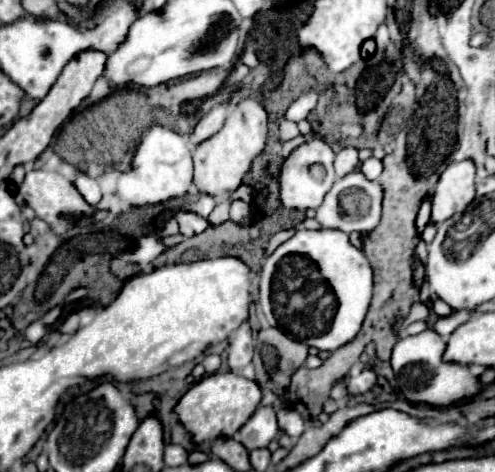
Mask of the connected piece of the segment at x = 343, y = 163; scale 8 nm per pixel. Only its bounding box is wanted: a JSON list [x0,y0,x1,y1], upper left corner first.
[335,148,359,178]

